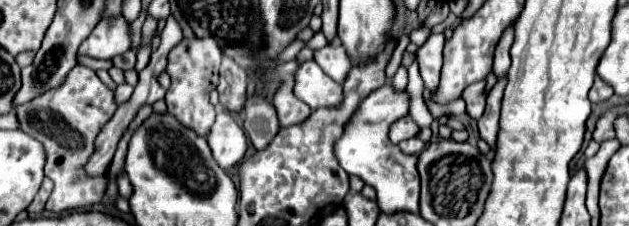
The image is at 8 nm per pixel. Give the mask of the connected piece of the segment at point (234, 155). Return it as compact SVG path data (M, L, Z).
M218 107L216 111L216 123L208 133L208 145L222 169L238 165L246 153L246 135L242 127L222 107Z

